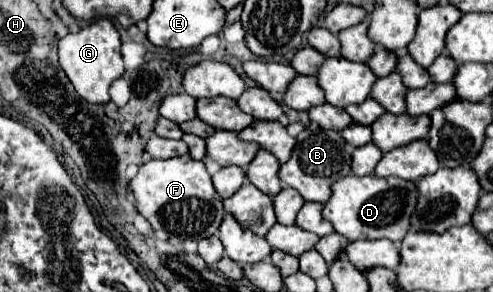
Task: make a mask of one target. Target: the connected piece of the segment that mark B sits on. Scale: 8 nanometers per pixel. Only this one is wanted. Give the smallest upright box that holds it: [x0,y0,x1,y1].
[278,124,352,204]

